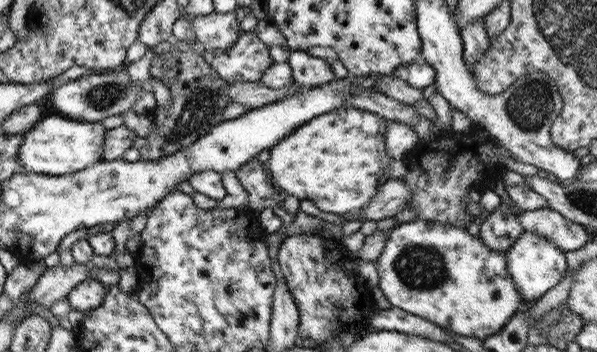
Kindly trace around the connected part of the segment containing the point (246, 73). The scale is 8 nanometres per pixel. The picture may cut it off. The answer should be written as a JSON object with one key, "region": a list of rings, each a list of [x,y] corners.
{"region":[[[252,33],[242,34],[229,50],[203,51],[202,59],[227,83],[257,82],[272,63],[268,46]]]}

